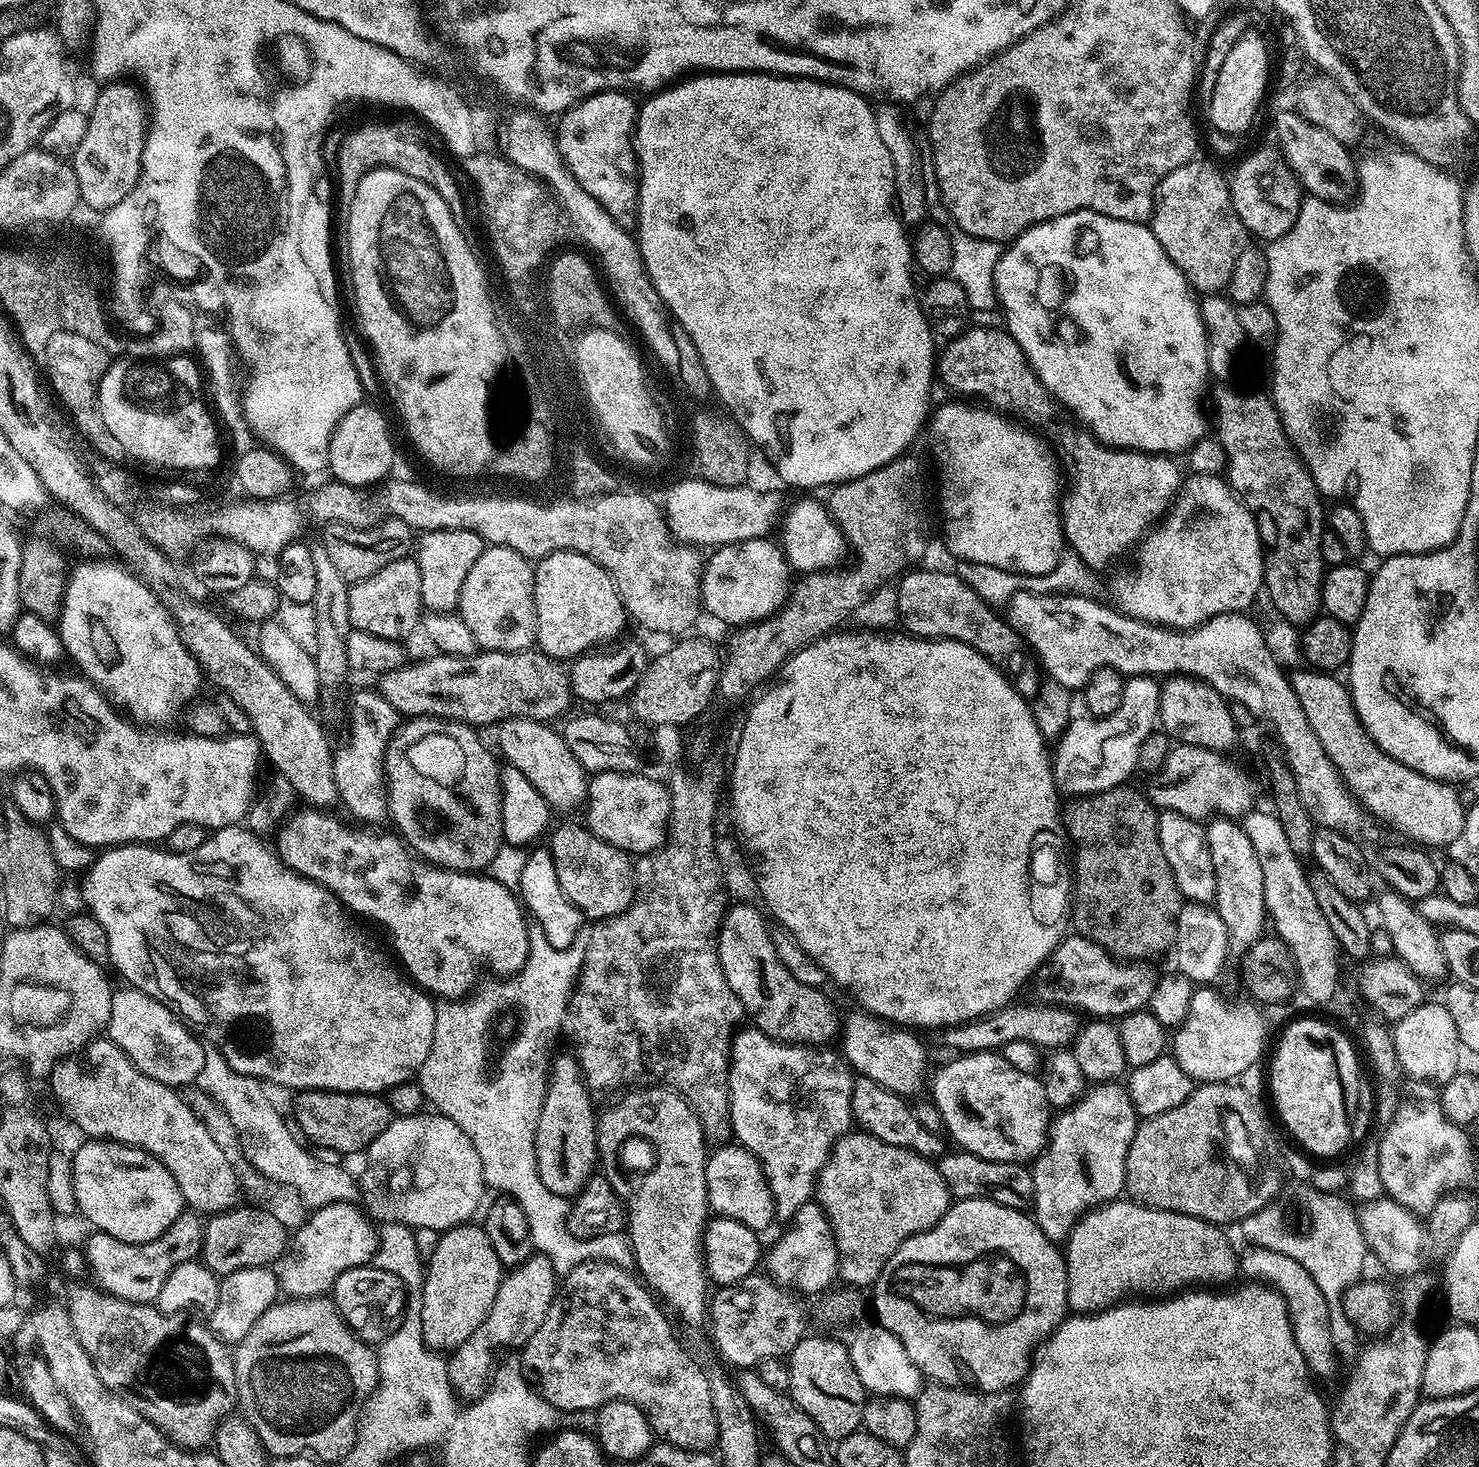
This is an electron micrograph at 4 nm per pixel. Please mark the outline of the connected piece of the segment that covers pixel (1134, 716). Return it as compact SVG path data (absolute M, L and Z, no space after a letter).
M1149 675L1129 677L1124 684L1121 705L1104 719L1073 717L1052 750L1052 775L1057 791L1068 798L1091 796L1095 792L1121 787L1137 771L1142 741L1155 731L1160 716L1161 683Z

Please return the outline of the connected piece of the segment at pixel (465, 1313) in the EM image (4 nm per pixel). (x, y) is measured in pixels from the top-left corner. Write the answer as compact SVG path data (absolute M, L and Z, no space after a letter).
M462 1223L445 1231L432 1256L426 1260L424 1285L420 1288L422 1338L427 1348L441 1354L462 1346L462 1342L486 1322L486 1314L490 1314L498 1286L506 1275L490 1238L486 1238L479 1223L474 1223Z

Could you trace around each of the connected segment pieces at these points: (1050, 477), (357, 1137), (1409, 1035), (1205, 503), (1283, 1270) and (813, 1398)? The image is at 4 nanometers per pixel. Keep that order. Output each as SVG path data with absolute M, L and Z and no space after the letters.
M960 403L964 404L942 405L937 412L935 409L930 420L933 434L944 443L944 453L940 456L940 464L944 467L940 476L940 508L944 511L948 548L956 555L957 561L969 560L975 564L994 566L998 570L1014 572L1017 576L1045 576L1060 565L1066 548L1058 507L1062 480L1058 475L1057 459L1049 447L1047 449L1030 433L1033 431L1011 424L1008 421L1011 419L999 411L984 406L971 408L968 405L971 403Z
M304 1090L297 1096L300 1096L296 1100L296 1122L301 1132L299 1135L317 1149L363 1153L394 1119L391 1103L380 1094Z
M1429 1001L1416 1008L1406 1018L1399 1020L1393 1027L1396 1056L1401 1071L1416 1080L1433 1080L1436 1086L1443 1086L1457 1070L1457 1053L1460 1039L1455 1023L1442 1002Z
M1189 475L1185 481L1182 495L1173 503L1170 511L1165 515L1162 523L1159 525L1160 530L1147 541L1148 546L1144 550L1144 556L1140 565L1136 568L1136 573L1132 576L1132 581L1128 584L1128 589L1121 598L1119 607L1123 609L1129 616L1134 619L1144 620L1147 623L1164 625L1166 628L1191 630L1199 627L1200 624L1207 623L1208 620L1216 615L1226 614L1227 612L1243 613L1246 608L1250 607L1256 600L1256 595L1261 595L1264 588L1264 546L1260 542L1260 531L1256 525L1256 518L1251 510L1240 501L1240 497L1232 490L1231 484L1227 479L1221 478L1219 475L1214 476L1198 476Z
M1245 1247L1245 1252L1241 1251L1238 1256L1238 1268L1241 1273L1245 1272L1247 1279L1252 1282L1263 1282L1276 1289L1280 1297L1286 1302L1288 1307L1288 1317L1294 1330L1294 1342L1298 1342L1298 1350L1302 1350L1302 1358L1308 1364L1308 1371L1313 1377L1332 1376L1336 1372L1338 1357L1334 1350L1334 1342L1330 1338L1330 1310L1328 1300L1322 1298L1322 1290L1310 1278L1310 1273L1294 1258L1289 1258L1287 1254L1278 1254L1278 1250L1266 1250L1265 1248Z
M805 1335L786 1357L786 1363L790 1370L790 1397L814 1420L818 1430L829 1441L839 1442L861 1427L866 1393L858 1378L858 1370L854 1370L845 1341L831 1340L828 1336Z

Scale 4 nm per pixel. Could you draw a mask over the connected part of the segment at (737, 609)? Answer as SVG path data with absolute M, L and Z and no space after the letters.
M771 539L743 540L737 544L721 544L716 552L702 568L700 577L700 599L705 613L708 612L716 620L731 626L743 626L753 624L756 620L765 620L767 616L773 616L780 609L788 597L790 591L790 569L788 560L784 557L783 549Z

